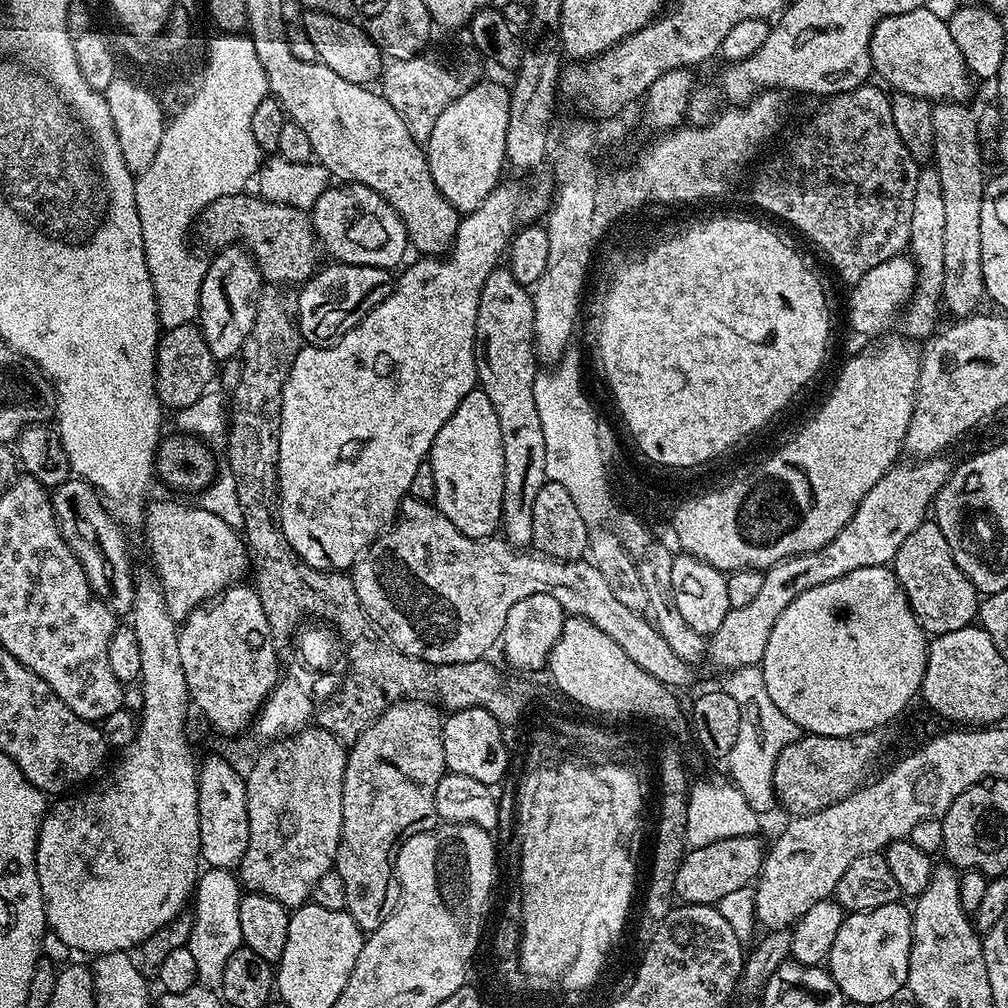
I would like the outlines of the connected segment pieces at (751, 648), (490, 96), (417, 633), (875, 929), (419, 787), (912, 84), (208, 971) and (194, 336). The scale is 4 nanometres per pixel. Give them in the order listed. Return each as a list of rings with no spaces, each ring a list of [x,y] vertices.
[[[943,455],[929,456],[912,469],[894,466],[885,476],[878,478],[878,482],[854,510],[850,522],[846,522],[846,526],[842,526],[842,530],[838,530],[838,534],[826,542],[826,546],[816,552],[788,556],[767,569],[764,572],[762,591],[746,606],[729,610],[726,622],[722,622],[722,626],[718,626],[718,630],[707,641],[706,656],[712,659],[713,666],[735,670],[759,665],[766,654],[766,642],[770,642],[770,630],[774,622],[782,618],[782,610],[786,610],[794,598],[814,586],[834,582],[854,570],[891,565],[902,542],[906,542],[906,534],[924,523],[940,487],[952,475],[953,461],[944,459]]]
[[[473,83],[442,114],[438,114],[438,122],[434,122],[434,130],[430,130],[426,141],[426,155],[430,174],[434,178],[436,188],[444,199],[456,207],[457,212],[467,214],[478,210],[482,202],[496,185],[501,183],[500,171],[506,168],[506,134],[510,122],[510,92],[507,87],[500,84]]]
[[[405,498],[387,530],[360,553],[350,569],[354,590],[368,621],[381,636],[400,652],[431,664],[461,664],[487,657],[492,647],[504,635],[506,614],[510,606],[530,594],[550,594],[558,601],[568,616],[581,616],[586,622],[594,622],[602,634],[618,642],[629,658],[642,670],[667,684],[673,690],[689,686],[693,668],[682,659],[662,638],[655,623],[647,615],[630,610],[610,590],[602,573],[587,559],[555,560],[553,556],[533,554],[528,550],[513,548],[503,538],[471,540],[446,514],[442,514],[435,503],[426,500]]]
[[[903,903],[887,904],[886,906],[878,906],[874,910],[866,910],[865,912],[850,912],[845,915],[842,922],[842,930],[838,930],[838,938],[834,938],[834,946],[830,950],[826,961],[826,967],[832,973],[834,982],[838,982],[838,986],[842,990],[842,994],[852,1003],[856,1004],[884,1004],[887,1000],[892,1000],[899,994],[907,985],[908,967],[910,966],[910,950],[912,936],[912,912],[906,907],[903,908]]]
[[[402,700],[389,706],[347,749],[348,761],[346,762],[344,785],[342,786],[342,834],[340,835],[340,845],[336,851],[334,870],[338,874],[342,874],[342,883],[346,885],[346,910],[350,914],[350,918],[354,918],[354,922],[360,927],[360,931],[365,934],[378,930],[378,926],[382,926],[382,922],[386,922],[386,918],[390,918],[392,911],[400,904],[400,881],[396,879],[394,853],[397,851],[402,838],[407,837],[417,826],[423,825],[425,823],[423,820],[428,815],[431,817],[435,813],[434,790],[438,790],[438,782],[446,774],[444,747],[442,746],[443,733],[442,712],[435,703],[422,700]]]
[[[925,7],[879,20],[870,38],[870,58],[875,75],[877,77],[880,75],[885,80],[883,83],[896,92],[914,94],[918,98],[933,102],[971,101],[974,76],[969,71],[967,62],[963,58],[963,52],[958,48],[958,43],[954,42],[954,37],[948,29],[948,21],[938,18]]]
[[[207,867],[198,877],[194,889],[196,912],[193,911],[191,936],[186,947],[197,964],[197,983],[219,989],[228,958],[243,945],[239,909],[242,888],[239,879],[224,868]]]
[[[195,323],[174,326],[161,335],[156,346],[156,396],[165,409],[194,406],[194,402],[209,391],[208,383],[211,380],[213,383],[217,372],[218,362],[210,354],[210,346],[206,346],[206,338]]]

